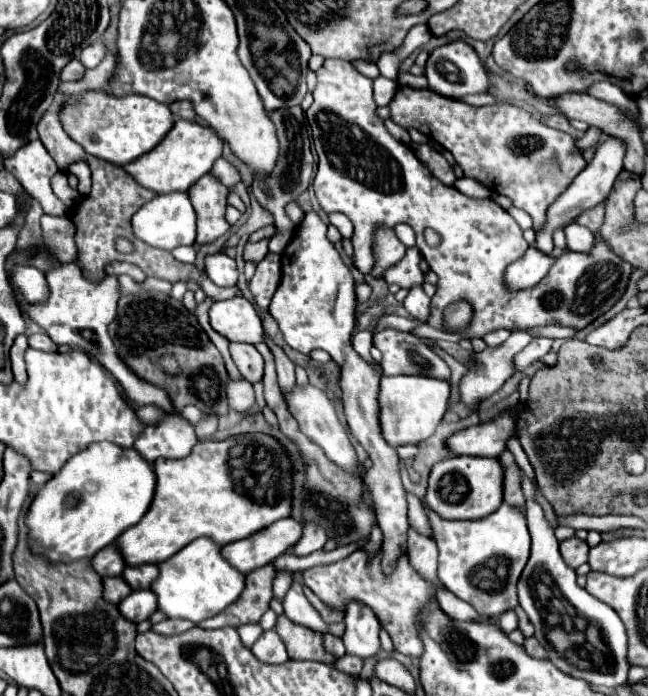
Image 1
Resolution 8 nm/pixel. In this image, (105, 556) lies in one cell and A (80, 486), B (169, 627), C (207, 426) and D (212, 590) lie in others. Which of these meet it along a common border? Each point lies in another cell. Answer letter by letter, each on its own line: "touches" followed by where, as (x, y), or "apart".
A: touches (100, 549)
B: apart
C: apart
D: apart

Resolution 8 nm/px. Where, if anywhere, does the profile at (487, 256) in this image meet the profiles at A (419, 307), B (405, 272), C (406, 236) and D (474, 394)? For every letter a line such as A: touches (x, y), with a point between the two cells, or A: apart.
A: touches (430, 310)
B: touches (419, 251)
C: touches (412, 230)
D: touches (519, 329)

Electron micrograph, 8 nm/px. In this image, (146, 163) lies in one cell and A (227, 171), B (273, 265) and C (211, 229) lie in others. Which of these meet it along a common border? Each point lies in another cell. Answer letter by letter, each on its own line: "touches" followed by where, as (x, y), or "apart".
A: touches (214, 163)
B: apart
C: touches (197, 180)

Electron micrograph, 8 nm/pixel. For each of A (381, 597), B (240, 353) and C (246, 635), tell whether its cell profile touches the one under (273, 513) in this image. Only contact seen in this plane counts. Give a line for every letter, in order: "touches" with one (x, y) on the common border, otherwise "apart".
A: apart
B: apart
C: apart

